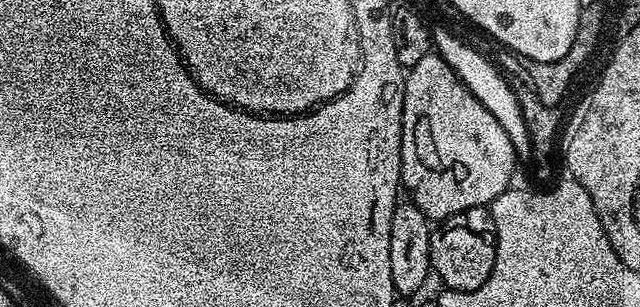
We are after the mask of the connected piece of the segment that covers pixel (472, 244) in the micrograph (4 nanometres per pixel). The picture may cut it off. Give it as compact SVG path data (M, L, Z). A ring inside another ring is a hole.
M484 206L467 208L463 212L446 218L440 223L441 230L434 229L431 233L431 270L442 283L442 287L451 290L474 290L479 288L491 276L491 268L495 268L495 224L491 220L488 209Z

